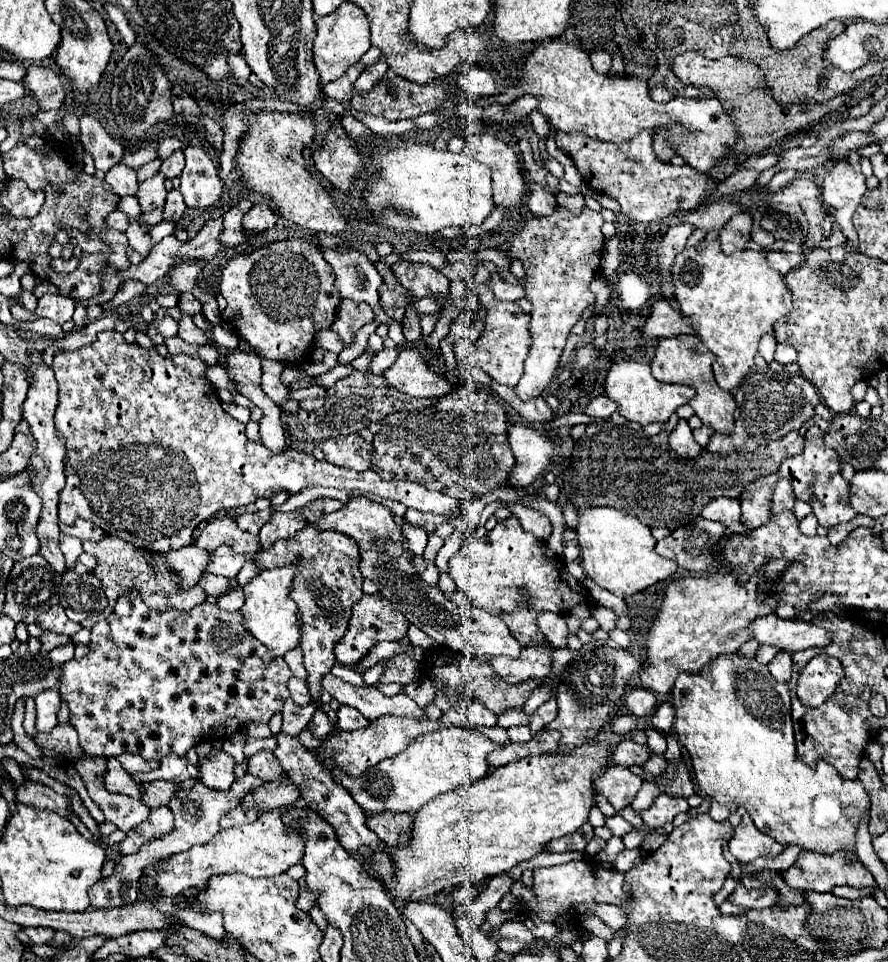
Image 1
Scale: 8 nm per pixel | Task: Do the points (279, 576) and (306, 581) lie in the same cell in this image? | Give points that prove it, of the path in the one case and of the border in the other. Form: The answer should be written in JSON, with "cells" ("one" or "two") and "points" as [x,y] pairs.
{"cells":"two","points":[[261,570],[292,563],[299,565],[299,573],[293,582],[291,592],[292,599],[294,599],[299,609],[301,623],[299,646]]}

